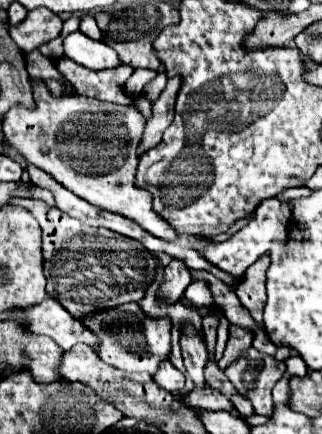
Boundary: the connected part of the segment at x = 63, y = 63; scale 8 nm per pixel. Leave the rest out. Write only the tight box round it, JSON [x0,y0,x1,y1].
[56,57,150,117]

